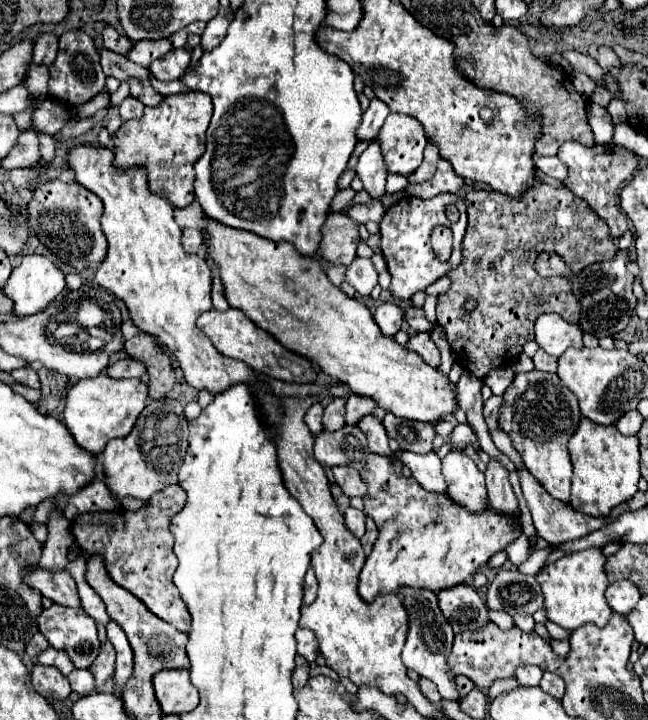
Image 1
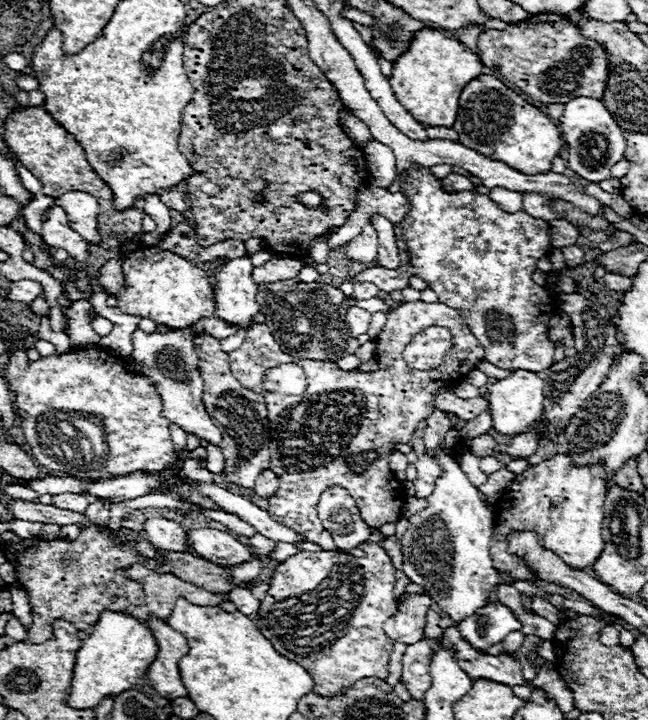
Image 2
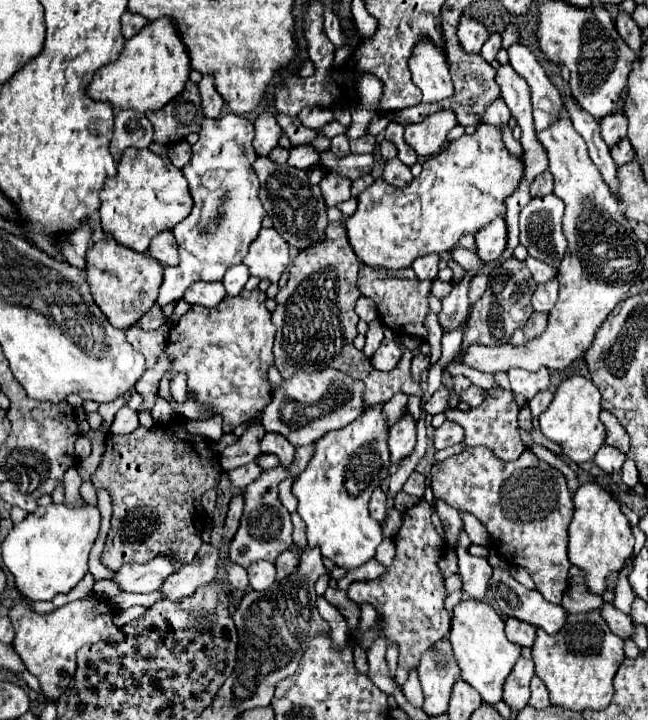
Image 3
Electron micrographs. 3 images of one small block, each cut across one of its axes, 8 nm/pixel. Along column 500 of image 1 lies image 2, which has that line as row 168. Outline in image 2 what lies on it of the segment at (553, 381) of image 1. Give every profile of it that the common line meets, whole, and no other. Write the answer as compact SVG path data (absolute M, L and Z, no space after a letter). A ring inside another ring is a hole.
M412 164L412 170L404 172L400 192L406 194L410 210L400 222L404 230L404 242L408 246L412 274L428 282L440 302L450 308L460 310L464 322L470 326L472 334L484 348L484 358L504 370L528 368L528 372L540 372L554 364L554 344L548 338L548 322L558 312L554 304L554 294L532 280L536 262L550 254L550 224L546 220L534 218L524 210L514 214L504 212L490 196L476 190L446 192L430 168Z

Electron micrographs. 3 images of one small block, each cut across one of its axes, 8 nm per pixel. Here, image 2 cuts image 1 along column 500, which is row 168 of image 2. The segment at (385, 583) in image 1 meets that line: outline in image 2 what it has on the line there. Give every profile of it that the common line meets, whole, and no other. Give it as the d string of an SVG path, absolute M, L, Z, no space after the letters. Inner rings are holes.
M484 74L468 82L462 90L454 130L460 136L460 144L466 148L472 148L492 160L506 162L508 166L528 174L550 172L552 160L562 148L560 132L544 112L522 100L498 78Z

